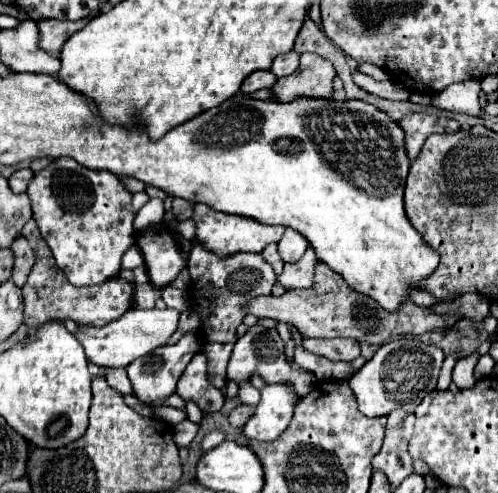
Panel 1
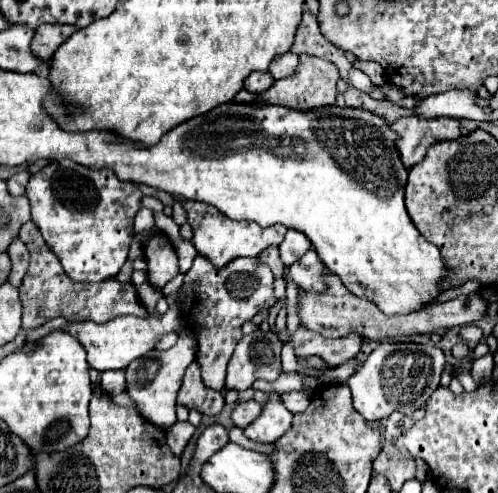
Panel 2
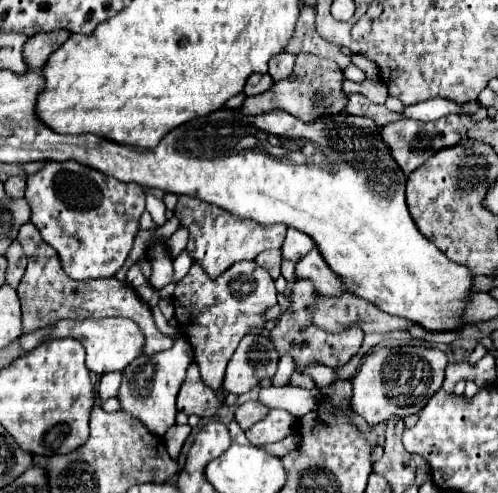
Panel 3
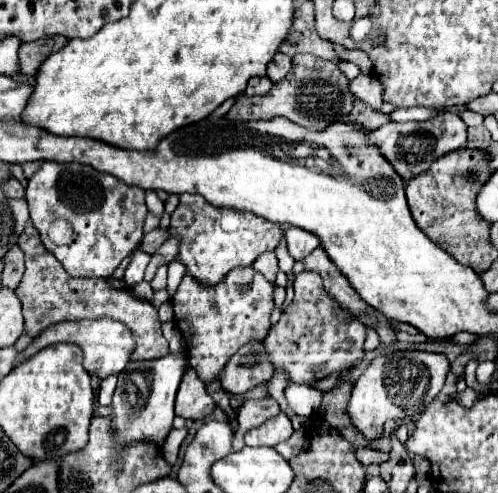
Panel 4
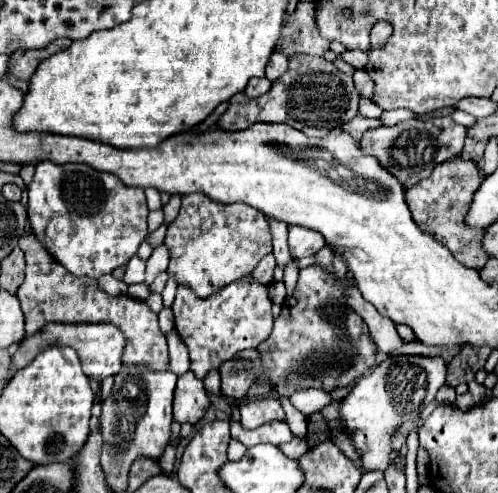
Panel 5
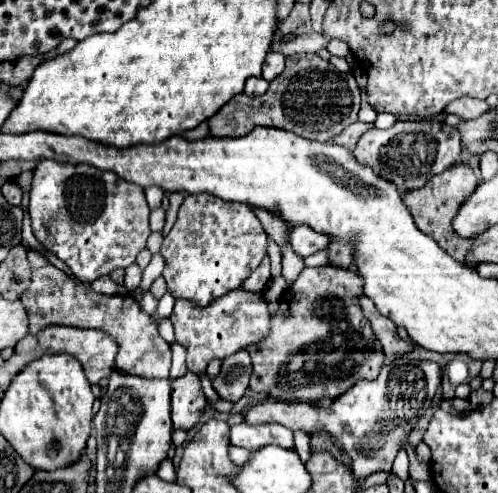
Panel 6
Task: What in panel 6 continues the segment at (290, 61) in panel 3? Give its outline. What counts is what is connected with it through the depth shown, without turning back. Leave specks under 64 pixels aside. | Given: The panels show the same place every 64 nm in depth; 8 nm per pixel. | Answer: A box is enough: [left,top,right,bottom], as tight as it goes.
[262,52,284,80]

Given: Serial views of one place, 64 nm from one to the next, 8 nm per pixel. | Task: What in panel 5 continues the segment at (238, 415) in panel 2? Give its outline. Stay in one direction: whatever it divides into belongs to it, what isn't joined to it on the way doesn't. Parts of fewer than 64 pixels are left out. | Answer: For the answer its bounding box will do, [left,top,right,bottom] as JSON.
[228,398,286,461]

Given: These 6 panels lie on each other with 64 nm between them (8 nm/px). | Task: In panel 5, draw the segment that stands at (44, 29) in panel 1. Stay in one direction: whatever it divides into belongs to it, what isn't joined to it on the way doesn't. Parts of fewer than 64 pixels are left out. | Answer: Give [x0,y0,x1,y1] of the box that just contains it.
[8,38,72,80]

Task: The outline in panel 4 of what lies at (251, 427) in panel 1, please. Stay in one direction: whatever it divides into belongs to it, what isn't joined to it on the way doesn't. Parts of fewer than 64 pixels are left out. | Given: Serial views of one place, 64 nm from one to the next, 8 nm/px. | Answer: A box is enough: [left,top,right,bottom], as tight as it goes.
[244,414,292,446]

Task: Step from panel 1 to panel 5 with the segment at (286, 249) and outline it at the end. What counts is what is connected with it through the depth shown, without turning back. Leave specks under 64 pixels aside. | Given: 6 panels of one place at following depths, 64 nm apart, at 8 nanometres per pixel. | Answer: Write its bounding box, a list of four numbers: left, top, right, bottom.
[288,226,326,258]

